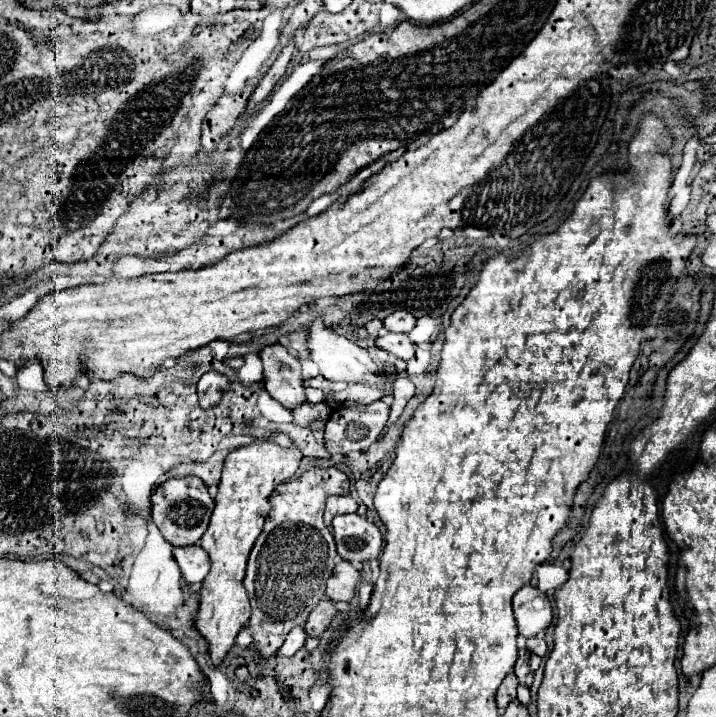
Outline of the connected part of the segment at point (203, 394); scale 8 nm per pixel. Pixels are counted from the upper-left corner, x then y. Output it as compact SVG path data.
M206 372L202 378L200 378L200 382L198 382L198 398L200 398L200 406L202 408L212 408L212 406L216 406L220 400L222 400L222 396L224 396L224 392L228 390L228 380L222 376L222 374L218 374L218 372Z

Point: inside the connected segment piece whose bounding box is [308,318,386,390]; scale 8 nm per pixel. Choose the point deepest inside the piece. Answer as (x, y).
(338, 358)

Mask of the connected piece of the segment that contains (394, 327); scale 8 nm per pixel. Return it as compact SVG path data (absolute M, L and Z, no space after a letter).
M398 310L398 312L392 312L390 316L384 318L384 326L390 330L390 332L410 332L416 324L416 318L406 312L406 310Z

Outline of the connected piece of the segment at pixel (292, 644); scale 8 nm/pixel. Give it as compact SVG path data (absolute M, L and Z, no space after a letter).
M298 626L298 628L292 628L290 634L286 636L282 648L278 650L280 656L294 656L302 646L304 646L304 638L306 638L306 632Z

